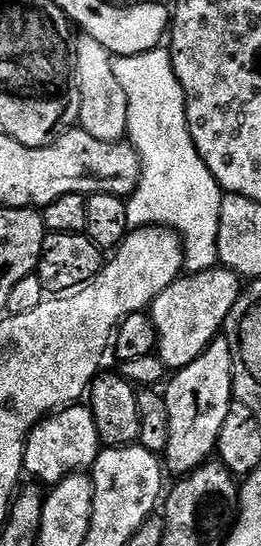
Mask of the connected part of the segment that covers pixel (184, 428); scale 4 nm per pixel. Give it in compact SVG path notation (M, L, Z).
M217 331L196 348L194 355L167 374L162 382L162 400L166 407L166 435L171 460L185 467L199 461L216 445L222 415L226 415L230 398L235 394L234 362L227 336Z

